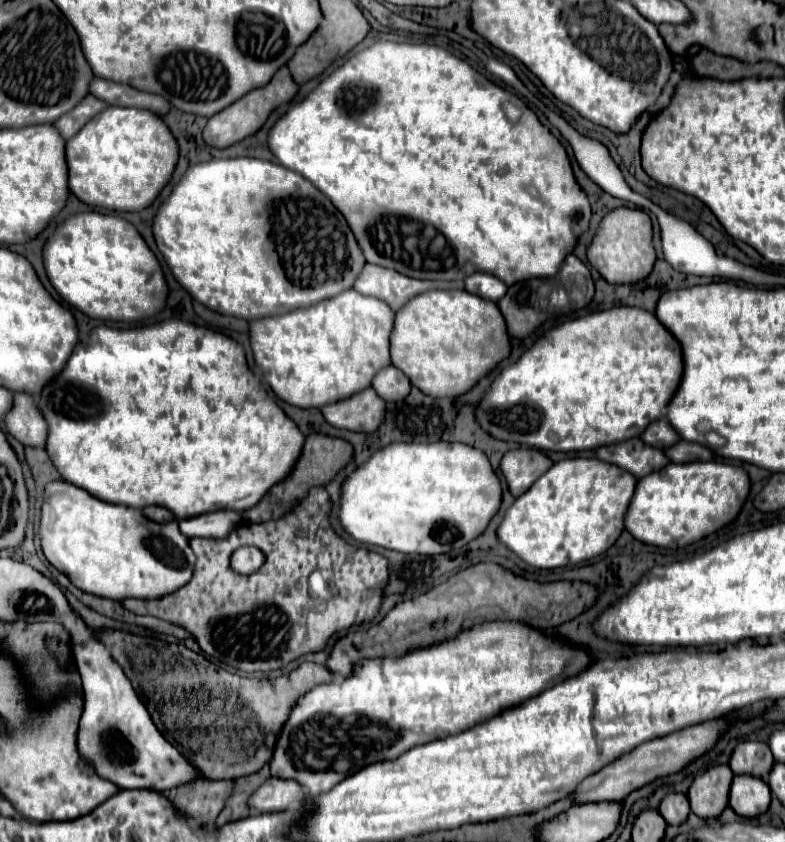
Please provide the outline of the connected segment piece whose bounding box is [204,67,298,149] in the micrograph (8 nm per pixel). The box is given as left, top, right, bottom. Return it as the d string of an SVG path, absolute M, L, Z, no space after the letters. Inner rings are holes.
M282 67L282 69L272 77L272 81L270 81L266 87L256 89L256 91L244 95L240 101L232 103L228 109L224 109L224 111L216 113L214 117L210 117L210 119L208 119L208 125L206 125L206 129L204 129L204 141L206 141L210 147L226 149L226 147L230 147L230 145L234 145L234 143L238 143L238 141L242 141L242 139L246 139L246 137L252 137L254 133L258 133L258 131L262 129L262 125L266 123L268 115L270 115L274 109L278 109L280 105L292 101L292 97L294 97L296 93L298 93L298 85L296 85L296 81L292 79L290 69L288 69L288 67Z

